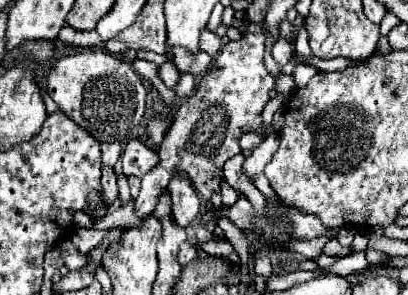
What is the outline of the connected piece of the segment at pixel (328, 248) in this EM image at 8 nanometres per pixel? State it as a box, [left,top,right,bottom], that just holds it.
[321,238,352,258]

